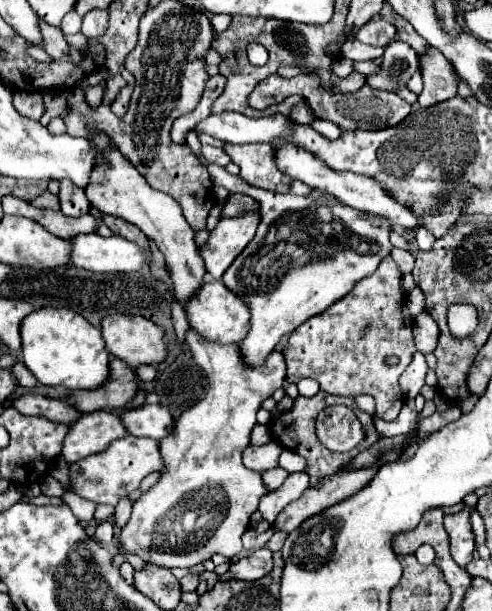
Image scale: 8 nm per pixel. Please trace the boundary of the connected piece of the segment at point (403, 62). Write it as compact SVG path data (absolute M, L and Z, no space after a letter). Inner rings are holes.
M394 40L392 44L388 44L382 56L380 72L368 76L366 82L368 86L378 90L398 92L406 88L406 82L416 71L418 71L418 59L415 50L402 40Z

